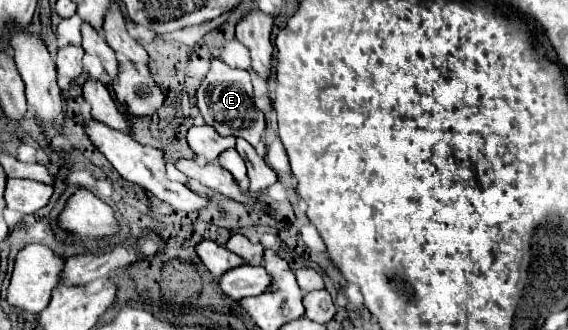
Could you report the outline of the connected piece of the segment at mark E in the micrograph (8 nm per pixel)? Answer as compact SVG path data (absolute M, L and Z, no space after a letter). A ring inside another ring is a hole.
M212 60L212 68L202 80L202 86L198 90L198 108L204 116L204 122L210 124L220 136L246 138L250 144L256 146L266 128L266 122L264 114L254 106L252 96L254 92L248 70L236 70L220 60Z

